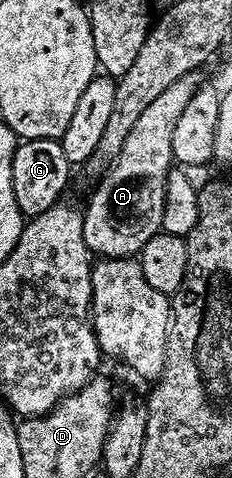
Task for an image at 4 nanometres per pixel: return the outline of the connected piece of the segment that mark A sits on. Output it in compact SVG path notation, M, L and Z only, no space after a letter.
M189 71L180 81L172 81L160 97L155 97L144 109L136 125L132 125L132 133L128 133L128 141L124 145L117 158L109 164L106 176L99 183L90 199L90 204L85 204L82 217L82 228L84 229L84 241L91 253L108 259L125 259L137 256L152 241L154 235L162 231L164 221L164 205L166 204L166 179L170 175L176 160L172 153L172 132L176 129L176 121L180 121L180 113L188 109L188 101L198 92L200 86L198 71Z

